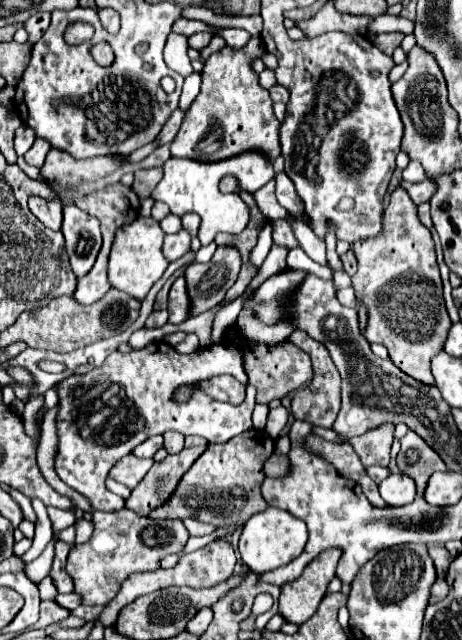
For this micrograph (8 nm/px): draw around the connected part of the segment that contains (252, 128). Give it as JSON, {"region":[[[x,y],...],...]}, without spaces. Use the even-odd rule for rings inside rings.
{"region":[[[253,36],[243,48],[225,46],[205,60],[205,68],[201,72],[201,92],[191,104],[181,130],[171,142],[171,156],[215,162],[239,156],[239,152],[251,152],[251,148],[267,152],[271,160],[281,154],[281,122],[273,114],[273,100],[269,92],[259,86],[259,78],[251,68],[253,59],[261,57],[264,52],[265,47],[260,36]]]}

